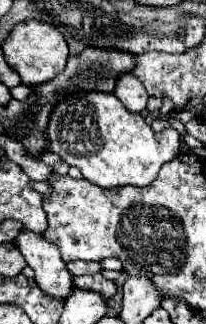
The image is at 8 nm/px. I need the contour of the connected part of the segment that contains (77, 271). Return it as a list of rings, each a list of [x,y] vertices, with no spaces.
[[[71,262],[71,264],[69,264],[69,272],[71,272],[73,276],[95,274],[95,272],[101,272],[101,264],[99,264],[99,262]]]

